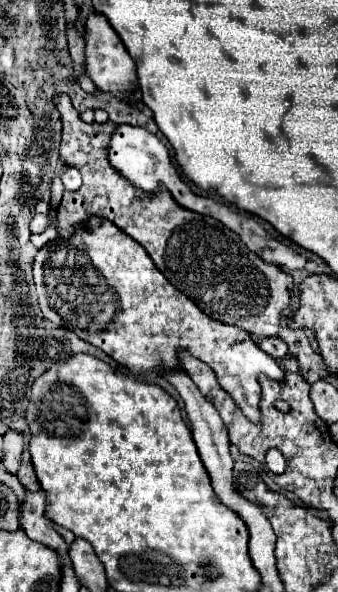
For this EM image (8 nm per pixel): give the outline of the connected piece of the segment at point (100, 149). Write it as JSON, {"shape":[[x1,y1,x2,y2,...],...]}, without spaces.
{"shape":[[66,94,54,96,54,104,62,116,62,144,60,144,60,160,66,166,76,168,84,184,76,192,64,192,62,204,58,206,58,236,70,238,78,228,84,226,84,222,90,216,102,216,114,222,120,230,124,230,128,236,132,236,138,244,144,246,144,250,154,260,156,268,170,280,172,286,176,286,182,294,186,294,204,314,212,316,214,320,220,320,224,324,232,324,238,328,244,328,252,336,258,338,272,338,278,336,284,314,290,308,292,302,292,276,278,268,276,264,266,264,256,252,250,252,246,244,242,244,240,236,232,230,228,230,224,224,210,216,202,216,196,212,190,212,176,204,176,200,170,196,170,192,158,192,158,196,146,196,144,192,138,192,138,188,130,186,124,176,118,176,114,168,110,168,110,160,106,160,106,144,110,144,110,136,118,124,112,120,98,124,86,124,80,114,72,108,72,102]]}

